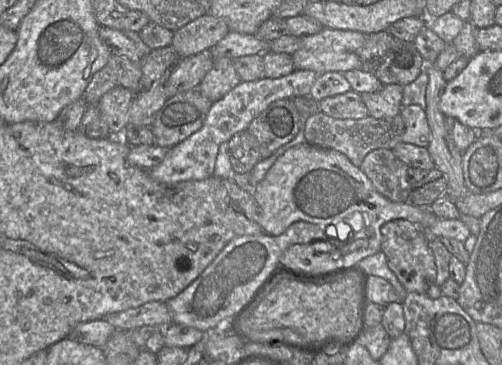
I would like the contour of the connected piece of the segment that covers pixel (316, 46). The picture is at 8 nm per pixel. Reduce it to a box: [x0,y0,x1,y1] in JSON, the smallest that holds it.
[291,27,366,75]

